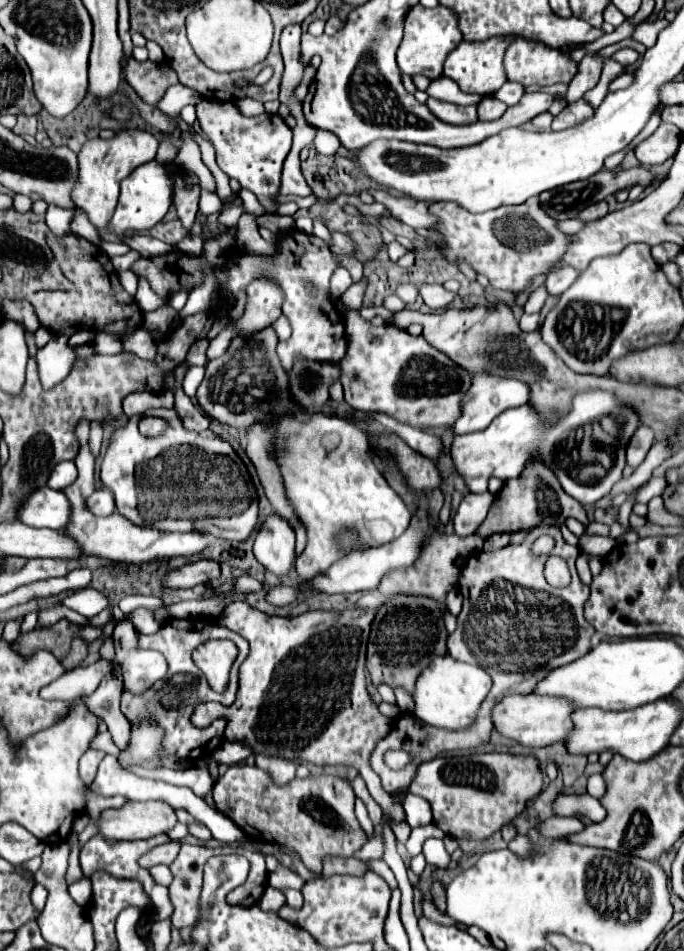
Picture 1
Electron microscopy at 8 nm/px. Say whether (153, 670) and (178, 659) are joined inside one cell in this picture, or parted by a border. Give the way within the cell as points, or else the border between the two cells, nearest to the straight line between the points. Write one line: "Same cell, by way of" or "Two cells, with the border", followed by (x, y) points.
Two cells, with the border (148, 689), (152, 688), (158, 681), (164, 679), (164, 677), (167, 676), (168, 672), (167, 659), (153, 649)

